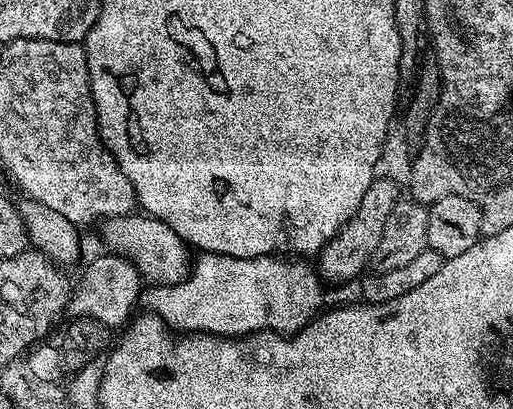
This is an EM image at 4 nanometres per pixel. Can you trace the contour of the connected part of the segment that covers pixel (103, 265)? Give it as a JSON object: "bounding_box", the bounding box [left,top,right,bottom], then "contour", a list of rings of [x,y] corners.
{"bounding_box":[68,252,144,328],"contour":[[[102,252],[99,258],[94,258],[87,264],[82,279],[79,282],[77,279],[68,310],[73,317],[91,318],[111,328],[122,328],[131,321],[135,313],[134,305],[140,302],[143,290],[144,279],[130,259],[122,258],[119,254]]]}

